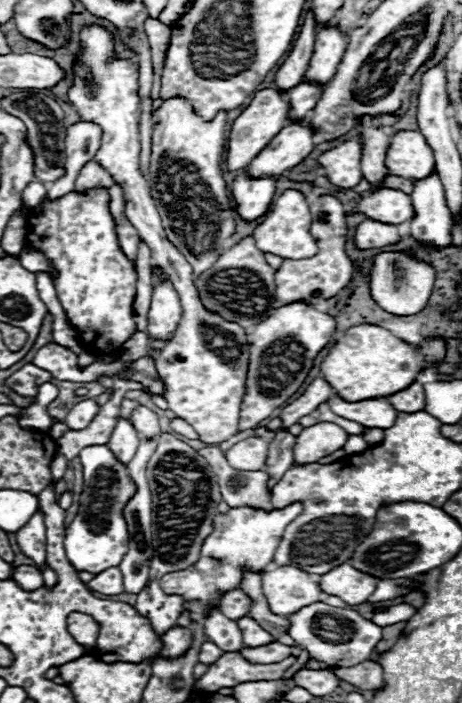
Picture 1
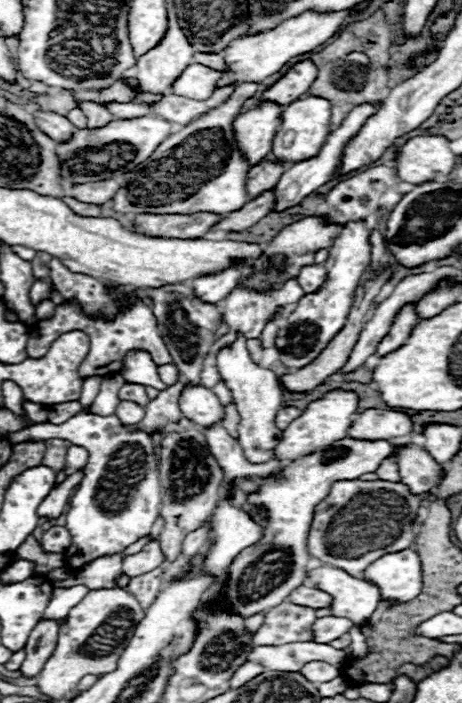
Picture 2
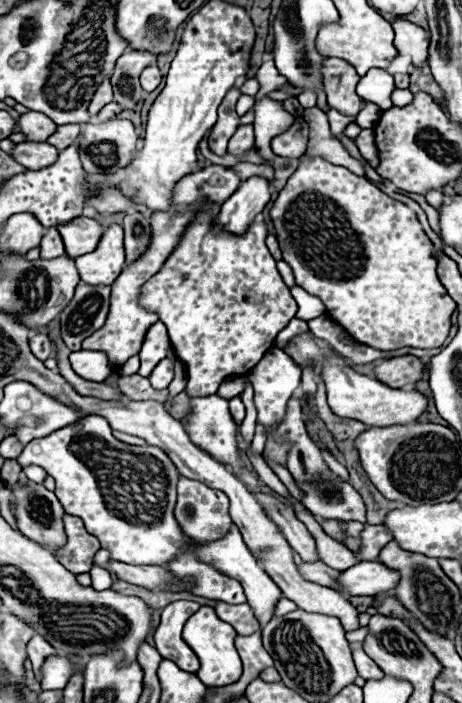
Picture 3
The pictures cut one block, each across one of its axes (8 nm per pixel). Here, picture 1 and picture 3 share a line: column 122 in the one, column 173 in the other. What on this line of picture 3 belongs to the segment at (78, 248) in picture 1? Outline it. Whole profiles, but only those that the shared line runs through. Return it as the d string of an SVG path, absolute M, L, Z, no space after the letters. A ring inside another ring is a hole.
M212 206L200 212L184 232L178 248L166 260L162 272L152 276L142 290L142 306L158 312L168 328L176 356L186 364L188 384L184 392L190 398L212 396L218 392L218 386L226 376L242 376L250 372L250 368L254 368L254 364L258 364L258 360L262 360L262 356L274 346L278 332L288 326L298 310L290 288L276 270L276 260L266 248L266 224L256 220L244 236L234 236L212 224L218 208L220 206Z

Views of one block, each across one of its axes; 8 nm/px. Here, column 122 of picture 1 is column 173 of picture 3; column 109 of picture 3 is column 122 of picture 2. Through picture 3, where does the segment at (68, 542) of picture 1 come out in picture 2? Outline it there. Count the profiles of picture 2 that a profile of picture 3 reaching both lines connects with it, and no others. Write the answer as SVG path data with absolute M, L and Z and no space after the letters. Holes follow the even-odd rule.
M80 412L64 424L34 424L6 436L14 442L28 438L44 440L44 436L66 438L72 444L88 450L84 476L70 496L66 512L66 528L72 536L72 544L64 556L70 570L78 570L104 554L122 552L138 538L150 534L150 528L160 514L162 502L154 446L144 430L132 430L116 416L102 418L90 412Z

